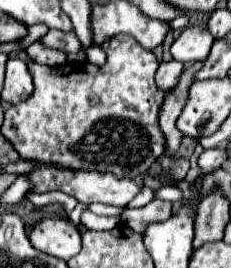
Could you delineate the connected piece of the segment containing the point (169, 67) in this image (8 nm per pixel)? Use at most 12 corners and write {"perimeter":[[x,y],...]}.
{"perimeter":[[162,62],[156,72],[156,84],[172,90],[184,64]]}

